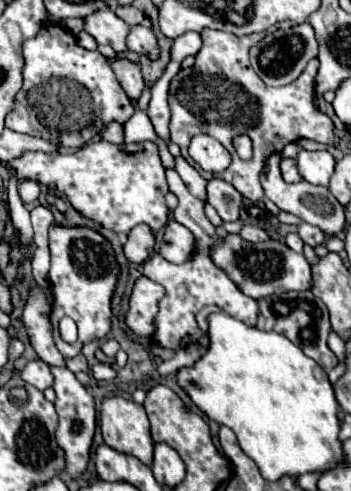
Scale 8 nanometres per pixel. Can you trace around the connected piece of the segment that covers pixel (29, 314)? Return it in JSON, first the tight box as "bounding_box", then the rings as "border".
{"bounding_box":[22,285,64,365],"border":[[[34,285],[28,291],[22,321],[24,321],[26,333],[30,337],[30,345],[34,347],[36,355],[48,365],[64,365],[64,357],[60,355],[60,351],[56,349],[52,341],[52,329],[50,329],[50,319],[48,319],[50,309],[52,307],[46,299],[44,289],[40,285]]]}

